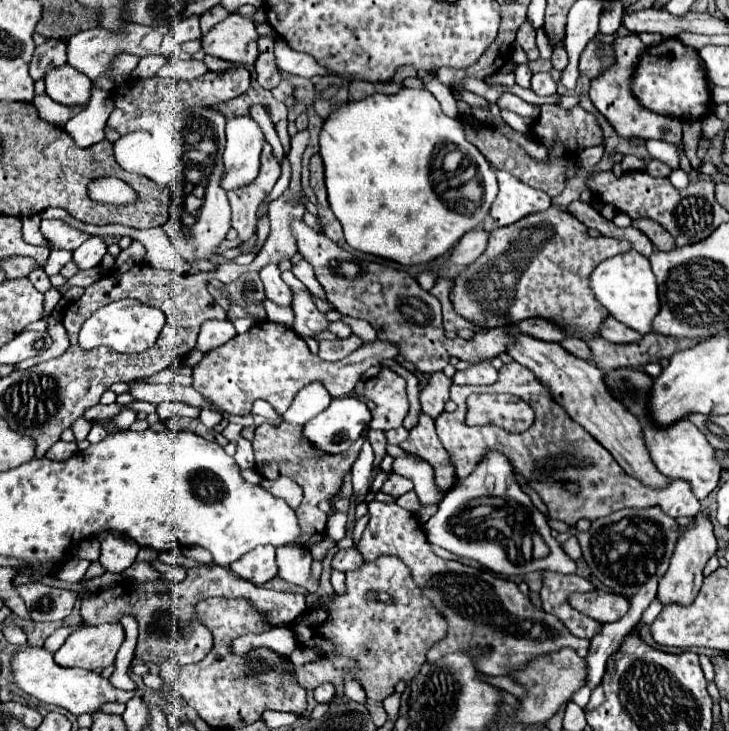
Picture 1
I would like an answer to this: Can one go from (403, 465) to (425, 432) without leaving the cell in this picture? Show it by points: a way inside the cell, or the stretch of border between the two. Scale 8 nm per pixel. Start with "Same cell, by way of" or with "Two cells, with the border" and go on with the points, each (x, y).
Two cells, with the border (406, 455), (419, 457), (423, 460), (426, 460), (431, 466), (433, 466), (433, 470), (435, 470), (435, 484), (439, 489), (440, 498)

